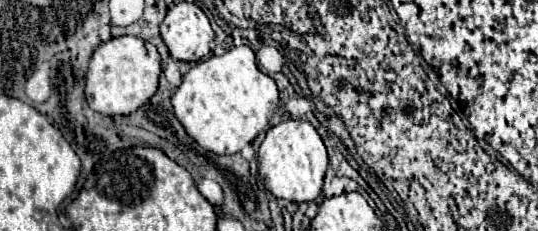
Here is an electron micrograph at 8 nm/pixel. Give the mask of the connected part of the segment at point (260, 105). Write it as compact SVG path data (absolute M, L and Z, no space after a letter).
M235 46L223 56L211 56L197 62L183 76L181 86L171 96L171 104L175 108L175 116L197 144L215 154L237 154L245 144L251 144L259 136L259 132L269 128L269 120L279 104L279 90L275 80L257 68L255 52L249 46Z

